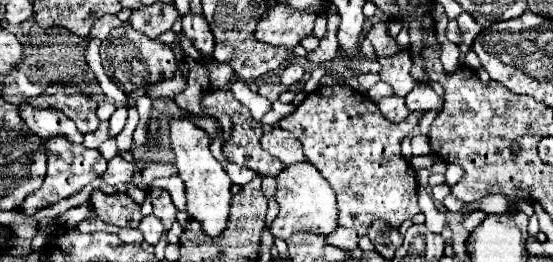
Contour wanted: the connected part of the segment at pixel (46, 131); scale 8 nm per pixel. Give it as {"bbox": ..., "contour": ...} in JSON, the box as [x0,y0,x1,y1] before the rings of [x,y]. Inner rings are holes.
{"bbox":[18,102,82,144],"contour":[[[22,102],[18,106],[22,120],[26,122],[26,126],[36,132],[38,136],[46,138],[54,138],[54,136],[66,136],[70,142],[74,144],[82,144],[82,134],[76,128],[76,124],[64,116],[64,112],[56,110],[56,108],[42,108],[42,106],[30,106],[26,102]]]}

